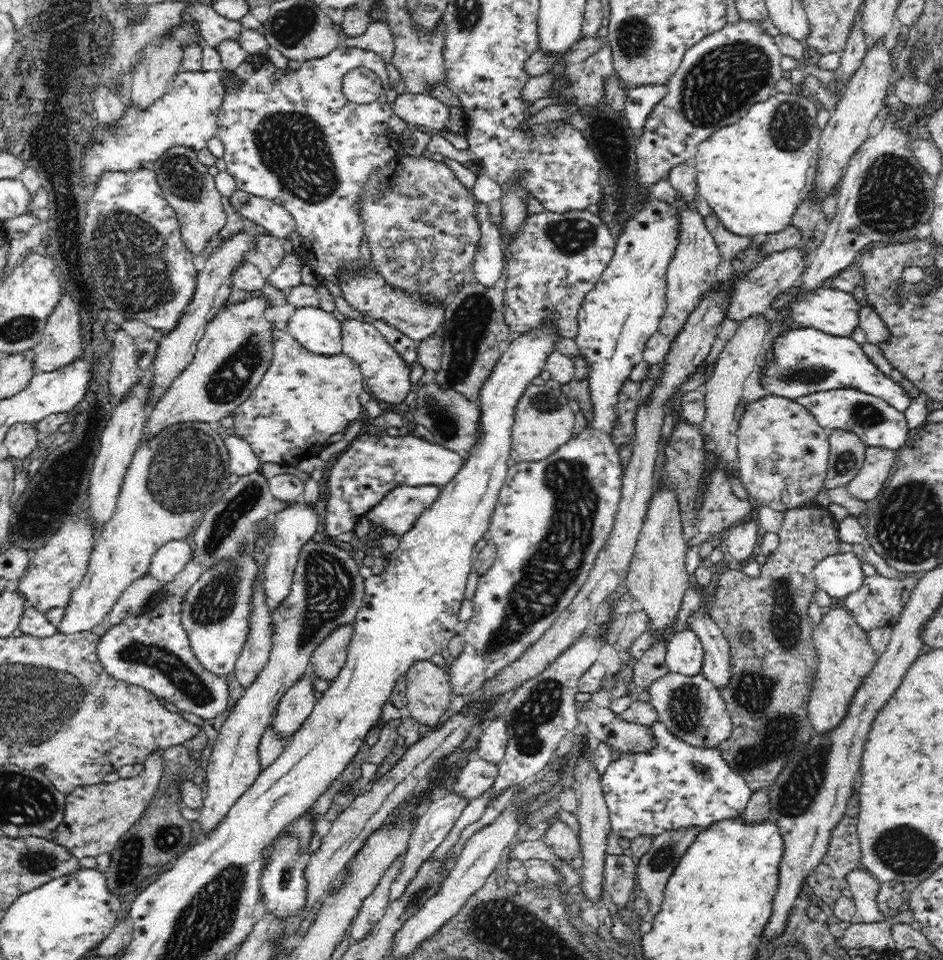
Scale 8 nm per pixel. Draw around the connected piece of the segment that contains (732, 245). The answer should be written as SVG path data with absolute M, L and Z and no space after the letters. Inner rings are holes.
M714 214L704 218L706 227L712 234L713 240L719 248L722 259L735 258L740 252L748 249L755 239L734 234L723 224L720 224L717 216Z

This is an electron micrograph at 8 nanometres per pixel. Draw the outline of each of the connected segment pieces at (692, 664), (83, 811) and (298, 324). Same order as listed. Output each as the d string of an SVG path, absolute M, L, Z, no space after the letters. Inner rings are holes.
M678 629L666 645L666 662L670 672L694 676L702 672L705 662L703 642L698 632Z
M162 750L152 752L143 762L144 768L134 778L120 778L112 783L92 784L90 787L74 788L70 794L66 795L66 812L62 822L56 826L52 840L54 843L62 844L68 852L80 858L94 857L97 858L105 852L111 852L116 846L118 839L142 816L143 810L150 804L153 794L157 789L157 784L161 779L163 772Z
M320 307L296 308L287 321L287 332L315 355L342 353L341 322Z

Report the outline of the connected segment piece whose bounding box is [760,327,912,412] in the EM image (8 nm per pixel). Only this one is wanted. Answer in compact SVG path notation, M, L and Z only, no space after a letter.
M801 327L786 330L778 338L772 339L769 348L774 351L774 360L768 360L768 364L763 362L760 384L770 395L795 400L806 393L854 388L882 398L900 412L904 412L912 404L912 398L906 394L906 390L898 386L892 378L882 374L868 360L862 346L850 337L830 336L815 328Z

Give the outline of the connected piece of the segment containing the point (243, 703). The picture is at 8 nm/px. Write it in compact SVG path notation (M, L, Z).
M312 539L304 544L298 556L298 562L294 570L293 584L290 595L282 602L281 606L272 612L272 648L269 662L252 682L250 688L246 688L236 700L230 716L226 718L217 736L212 749L211 756L206 768L207 787L204 790L204 804L194 815L201 823L201 828L206 834L212 832L222 820L226 818L234 803L254 784L262 771L258 746L260 738L265 733L268 725L271 724L274 710L277 708L280 699L286 694L290 687L302 679L310 669L309 663L312 654L318 646L336 631L339 627L352 624L357 616L358 610L362 608L365 598L365 579L360 575L359 565L356 563L356 554L348 552L334 544L314 542Z

